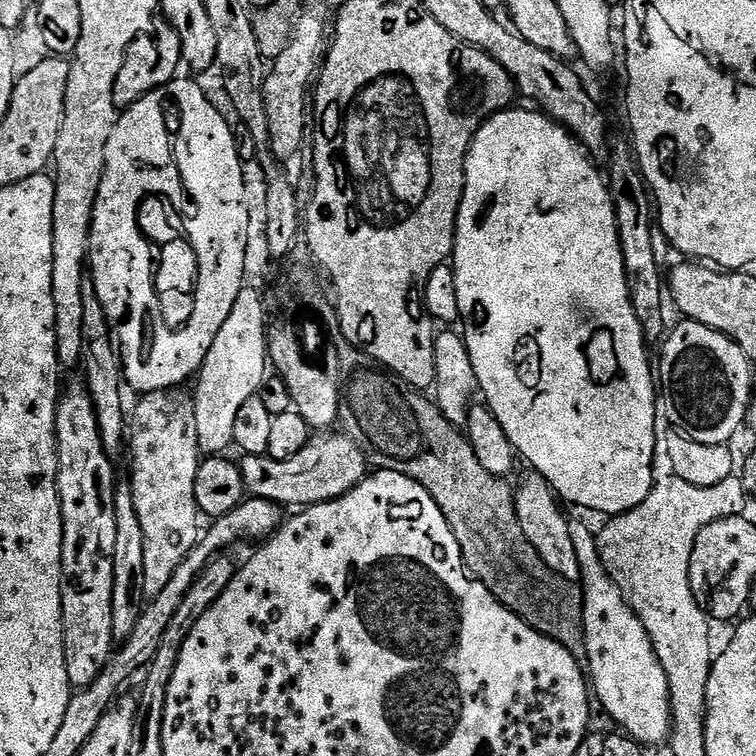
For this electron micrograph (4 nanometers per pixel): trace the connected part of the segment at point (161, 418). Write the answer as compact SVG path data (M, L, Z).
M183 387L167 388L161 392L146 392L139 397L140 401L136 404L136 409L130 412L130 448L132 444L132 456L136 459L130 483L132 486L132 497L134 504L138 510L138 522L142 522L142 538L146 538L146 578L144 579L144 595L151 598L162 594L162 589L170 583L170 577L174 575L174 570L178 570L178 566L182 566L182 562L186 558L186 554L190 554L190 550L198 543L202 535L202 513L196 504L194 498L194 482L196 475L200 469L202 453L200 443L198 442L198 422L196 421L196 402L191 391L185 390Z

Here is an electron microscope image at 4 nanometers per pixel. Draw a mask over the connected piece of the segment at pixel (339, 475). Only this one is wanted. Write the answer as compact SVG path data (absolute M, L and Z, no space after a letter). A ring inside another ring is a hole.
M320 432L309 437L306 446L292 459L278 460L267 454L245 455L240 465L247 493L282 506L290 504L293 508L305 508L344 496L367 477L368 469L361 448L352 439L334 433Z

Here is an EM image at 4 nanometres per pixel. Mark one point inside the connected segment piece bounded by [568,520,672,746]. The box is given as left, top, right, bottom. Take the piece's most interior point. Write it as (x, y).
(624, 671)

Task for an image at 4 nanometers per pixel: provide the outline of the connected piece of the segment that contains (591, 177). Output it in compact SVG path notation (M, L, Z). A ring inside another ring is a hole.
M513 106L505 108L503 112L496 112L477 132L475 138L472 139L472 145L468 148L468 157L464 163L464 193L462 194L462 202L458 210L458 218L456 219L456 244L452 248L450 257L450 267L454 278L456 279L456 289L458 290L458 310L460 311L460 320L464 324L462 329L462 337L465 342L466 350L469 351L470 362L473 363L474 374L477 375L479 384L479 395L483 403L487 405L489 411L496 416L502 429L506 432L506 438L515 448L515 451L525 456L530 463L533 464L535 471L543 476L549 489L561 501L569 500L572 504L577 504L580 508L589 508L592 512L601 512L604 518L621 516L623 512L628 512L631 508L637 508L642 502L646 502L646 498L650 494L654 483L654 475L652 476L652 463L656 460L656 392L658 396L658 384L654 379L654 364L648 361L648 348L644 338L644 331L638 322L638 314L632 305L632 295L628 289L628 275L626 274L626 266L624 265L624 251L620 245L620 231L618 230L618 222L616 221L616 203L612 200L609 181L602 173L596 169L597 161L593 159L587 148L572 135L568 129L552 119L551 116L543 111L535 110L531 112L528 108L519 108Z

